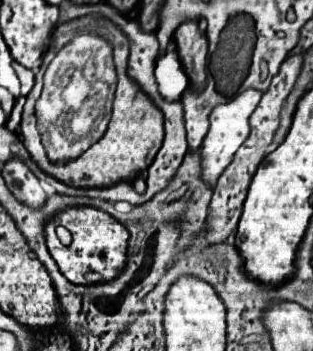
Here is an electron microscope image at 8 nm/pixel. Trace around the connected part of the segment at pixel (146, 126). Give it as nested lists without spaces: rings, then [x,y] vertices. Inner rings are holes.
[[[84,16],[78,20],[80,22],[80,32],[92,32],[98,34],[102,38],[106,38],[112,48],[114,48],[114,64],[116,64],[116,72],[118,72],[118,88],[116,88],[116,100],[114,100],[114,112],[112,112],[112,120],[110,126],[106,130],[106,134],[102,136],[102,140],[98,140],[94,146],[88,148],[86,154],[82,154],[76,162],[68,162],[68,166],[52,166],[52,162],[48,162],[48,156],[44,154],[44,146],[40,142],[40,134],[36,128],[36,116],[34,116],[34,102],[38,100],[38,94],[42,90],[42,76],[46,66],[50,64],[50,60],[56,56],[56,52],[68,42],[72,32],[66,32],[62,36],[56,36],[44,56],[44,64],[40,66],[38,74],[36,74],[36,84],[32,88],[32,92],[26,96],[26,104],[22,110],[22,122],[20,122],[20,136],[24,140],[26,150],[30,152],[32,160],[40,166],[42,172],[50,174],[52,178],[70,184],[74,188],[108,188],[114,186],[118,182],[132,182],[138,172],[146,170],[152,162],[154,156],[158,154],[160,146],[162,146],[162,138],[164,138],[164,118],[160,118],[160,110],[156,110],[152,106],[152,102],[148,102],[146,94],[140,94],[140,90],[136,90],[136,86],[132,86],[132,82],[128,82],[128,74],[126,74],[126,64],[128,64],[128,38],[124,38],[124,34],[120,30],[116,30],[116,26],[112,26],[106,18],[92,18],[92,16]]]

